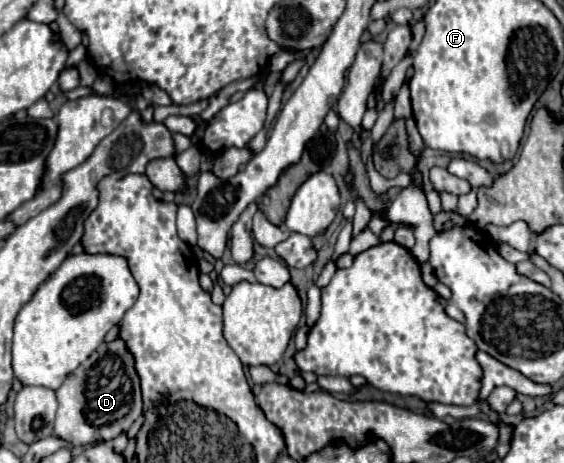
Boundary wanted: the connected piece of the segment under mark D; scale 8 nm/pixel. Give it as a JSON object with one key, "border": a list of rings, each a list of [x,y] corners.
{"border":[[[125,340],[103,342],[67,380],[57,388],[57,418],[55,434],[65,436],[75,446],[107,442],[119,432],[129,430],[135,418],[143,412],[141,380],[135,370],[135,358]]]}

